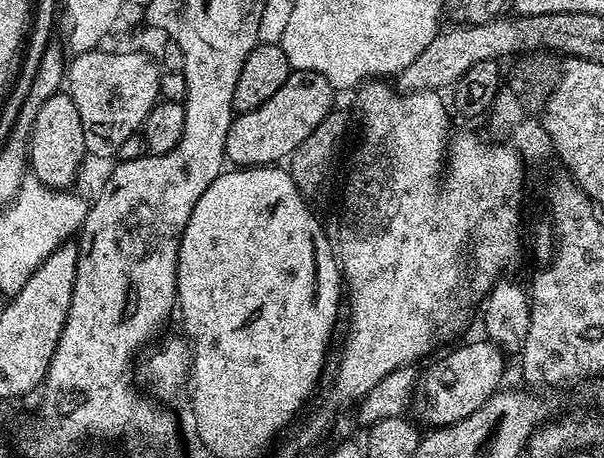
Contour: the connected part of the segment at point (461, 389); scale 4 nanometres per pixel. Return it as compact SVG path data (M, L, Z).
M489 340L482 342L470 342L467 346L462 346L459 350L454 350L451 354L443 356L439 362L434 362L426 370L426 375L420 378L420 398L422 394L422 418L434 428L441 428L452 424L456 420L464 420L464 416L472 416L476 408L480 408L488 399L497 394L503 385L502 373L506 370L506 362L503 351L495 343Z

